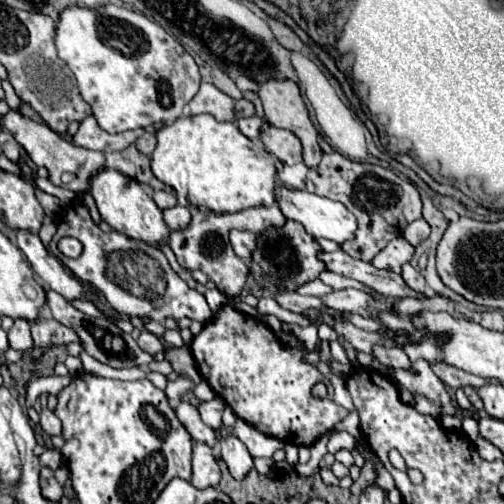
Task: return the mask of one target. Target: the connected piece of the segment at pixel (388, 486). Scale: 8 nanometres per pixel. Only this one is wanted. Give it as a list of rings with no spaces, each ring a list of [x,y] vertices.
[[[375,460],[375,468],[377,468],[377,478],[375,478],[375,482],[377,482],[383,490],[395,490],[395,480],[393,480],[393,476],[383,468],[383,464],[379,464],[379,462]]]

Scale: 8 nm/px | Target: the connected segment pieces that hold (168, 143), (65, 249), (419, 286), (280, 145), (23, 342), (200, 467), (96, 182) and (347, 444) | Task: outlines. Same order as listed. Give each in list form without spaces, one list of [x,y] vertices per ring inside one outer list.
[[[183,116],[157,132],[157,148],[151,156],[153,174],[193,206],[211,212],[239,212],[253,206],[275,204],[273,156],[239,132],[233,122],[217,122],[213,116]]]
[[[65,236],[59,240],[59,250],[69,258],[79,258],[83,254],[83,244],[71,236]]]
[[[403,264],[403,280],[407,282],[407,286],[411,288],[411,290],[415,290],[415,292],[419,292],[419,294],[423,294],[425,292],[425,288],[427,288],[427,284],[425,284],[425,278],[411,266],[411,264]]]
[[[267,126],[261,132],[261,142],[265,144],[265,148],[269,148],[271,154],[275,154],[285,164],[299,164],[299,162],[303,162],[301,142],[289,130]]]
[[[17,318],[13,328],[9,330],[9,344],[11,348],[15,350],[29,350],[33,348],[33,338],[31,338],[31,322],[23,320],[23,318]]]
[[[195,442],[193,444],[193,476],[191,476],[191,484],[195,488],[209,488],[209,486],[217,486],[221,480],[221,470],[219,464],[213,456],[213,448],[209,444],[203,442]]]
[[[109,166],[99,168],[89,180],[89,194],[95,200],[95,206],[101,214],[101,220],[107,222],[113,230],[123,232],[129,238],[137,238],[149,244],[157,244],[163,238],[169,238],[169,228],[163,222],[163,214],[153,202],[153,198],[143,190],[143,186],[135,180],[129,178]]]
[[[349,432],[333,434],[333,436],[329,436],[329,442],[327,442],[327,450],[329,450],[331,454],[335,454],[335,452],[337,452],[337,450],[341,450],[341,448],[351,450],[353,446],[359,446],[359,442],[357,442]]]

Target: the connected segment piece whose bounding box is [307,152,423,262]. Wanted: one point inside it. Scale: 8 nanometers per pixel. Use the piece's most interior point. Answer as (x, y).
(384, 204)

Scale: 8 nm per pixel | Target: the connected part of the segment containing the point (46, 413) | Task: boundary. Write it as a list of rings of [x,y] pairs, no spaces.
[[[45,408],[41,414],[39,414],[39,422],[41,422],[41,428],[49,434],[49,436],[61,436],[61,420],[55,416],[55,412],[51,412],[49,408]]]

